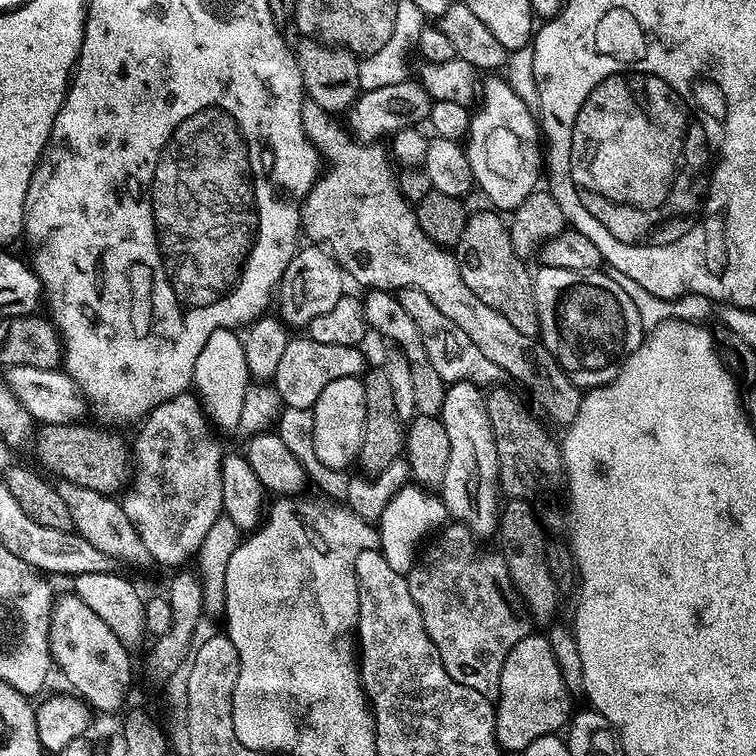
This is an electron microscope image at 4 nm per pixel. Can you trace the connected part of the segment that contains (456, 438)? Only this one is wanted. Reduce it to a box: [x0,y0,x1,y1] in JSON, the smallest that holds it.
[439,380,502,534]

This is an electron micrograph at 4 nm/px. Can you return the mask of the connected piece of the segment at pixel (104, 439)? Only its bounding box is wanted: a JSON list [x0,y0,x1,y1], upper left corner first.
[39,422,134,496]

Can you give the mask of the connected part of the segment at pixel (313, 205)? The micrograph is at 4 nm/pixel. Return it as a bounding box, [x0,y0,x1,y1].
[300,102,582,426]

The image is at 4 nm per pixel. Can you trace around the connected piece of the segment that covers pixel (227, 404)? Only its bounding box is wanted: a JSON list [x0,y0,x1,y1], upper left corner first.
[193,328,250,431]

